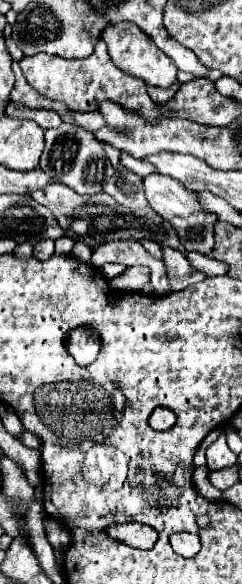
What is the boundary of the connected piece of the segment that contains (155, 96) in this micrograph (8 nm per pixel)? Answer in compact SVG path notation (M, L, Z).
M177 80L169 88L148 86L147 91L148 91L149 96L155 103L164 104L175 95L175 93L177 92L180 86L181 86L181 83Z

